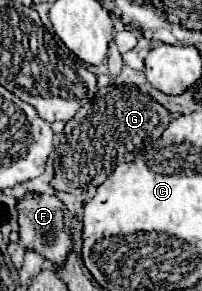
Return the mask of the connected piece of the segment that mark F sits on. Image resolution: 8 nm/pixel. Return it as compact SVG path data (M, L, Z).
M25 193L17 199L19 213L19 245L25 251L35 251L47 259L57 271L65 267L67 255L73 249L73 215L55 195Z

